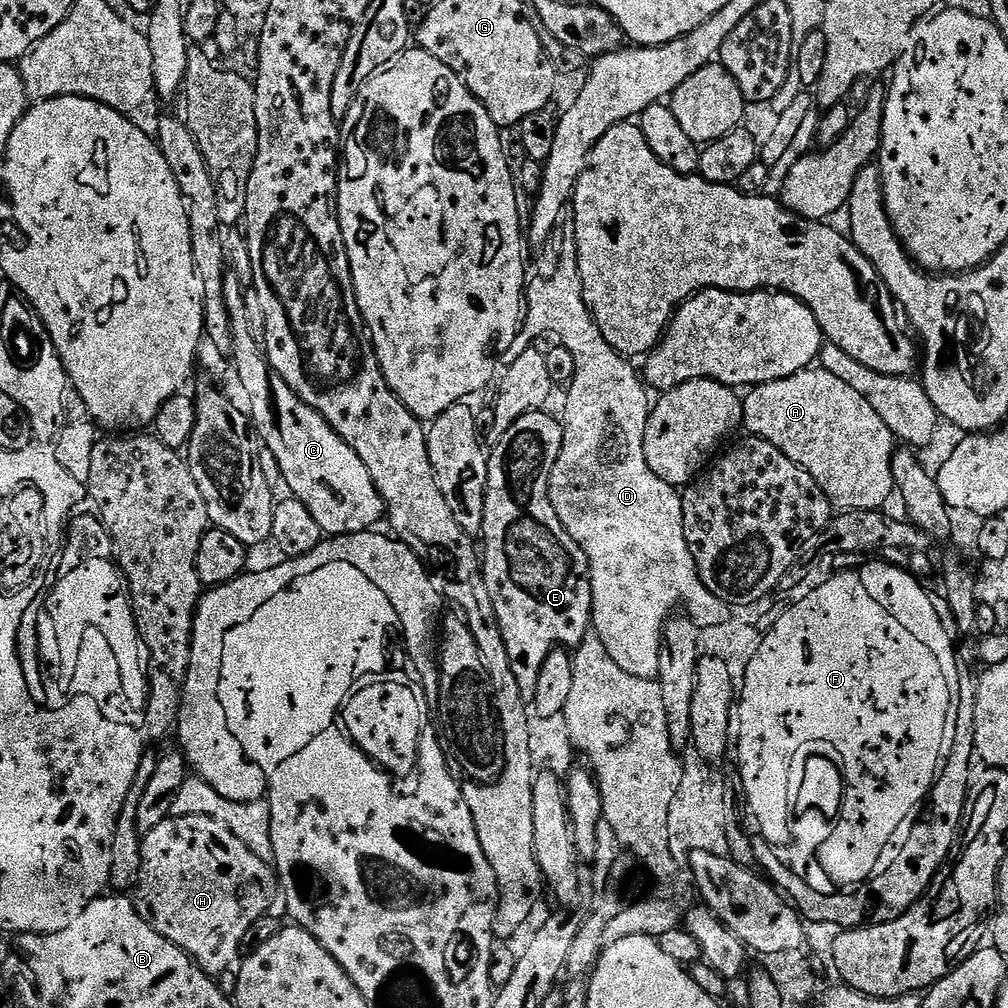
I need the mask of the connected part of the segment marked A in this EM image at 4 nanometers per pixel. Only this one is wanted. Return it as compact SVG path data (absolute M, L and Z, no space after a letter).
M813 366L811 368L804 368L798 374L794 374L790 378L782 378L775 380L769 384L758 384L751 389L752 392L747 397L743 397L742 403L744 405L744 418L742 421L743 427L748 427L753 437L770 442L778 450L782 450L782 454L786 454L786 458L790 458L798 467L803 468L804 471L814 478L814 482L819 486L821 493L825 497L827 495L834 503L837 504L837 509L851 510L853 512L874 512L880 510L886 498L894 491L894 483L892 478L892 456L894 453L894 433L886 426L886 422L878 416L878 410L874 410L874 406L870 406L870 402L852 388L846 382L842 382L841 378L835 377L834 374L828 373L821 366Z

